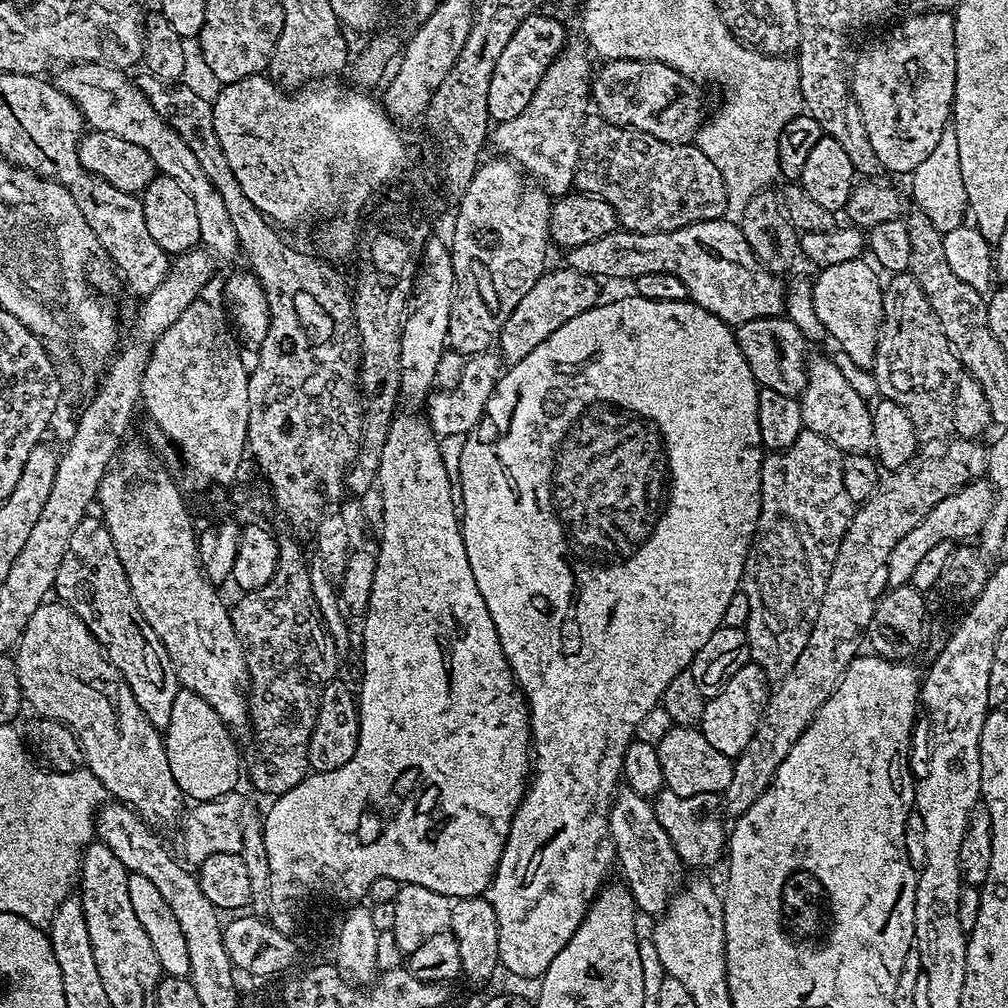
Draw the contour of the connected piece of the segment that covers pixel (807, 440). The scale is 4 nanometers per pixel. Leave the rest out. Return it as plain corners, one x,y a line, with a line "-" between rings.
805,430
800,432
798,438
794,438
794,442
783,452
768,452
765,455
760,471
760,517
756,523
756,532
752,536
752,545
748,548
748,557
744,563
742,590
746,594
746,598
750,598
750,618
746,629
748,645
752,651
750,660
764,671
764,675
768,677
769,681
779,682
788,673
790,666
794,666
794,662
798,662
798,654
802,654
802,646
806,646
806,638
814,626
814,618
818,618
818,602
822,602
822,594
826,590
826,578
830,578
834,558
838,558
840,540
846,534
853,511
854,502
844,489
844,456
840,449
835,448
826,438
822,438
822,434
814,434

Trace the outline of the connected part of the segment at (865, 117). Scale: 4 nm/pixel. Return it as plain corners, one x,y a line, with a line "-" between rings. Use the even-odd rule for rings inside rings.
951,11
943,12
922,12
918,16
908,16
901,19
900,24
881,44
868,48
856,60
856,65
850,68
850,87
856,105
862,110
862,122
866,122
866,134
870,134
870,146
874,146
874,154
878,154
881,165
892,172
904,172
910,174
926,158
930,158
930,150
938,144
938,138
944,133
946,125
952,115
952,99
954,98
954,86
956,85
956,47
954,46
954,16

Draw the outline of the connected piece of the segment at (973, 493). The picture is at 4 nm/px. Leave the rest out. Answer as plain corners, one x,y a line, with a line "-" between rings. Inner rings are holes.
984,478
976,481
968,481
954,495
947,495
936,504
926,518
918,526
910,530
906,537
896,542
890,557
884,565
884,579
888,588
897,588
911,583
915,567
922,562
923,557
931,549
942,543
962,542
964,538
977,537
982,526
989,517
993,508
995,492
991,489
991,483

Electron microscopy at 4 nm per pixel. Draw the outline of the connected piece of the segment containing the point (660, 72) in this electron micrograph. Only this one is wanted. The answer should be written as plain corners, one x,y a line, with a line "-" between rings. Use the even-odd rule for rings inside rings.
609,60
591,77
591,103
612,124
637,128
659,140
682,144
695,137
701,123
697,85
657,60

